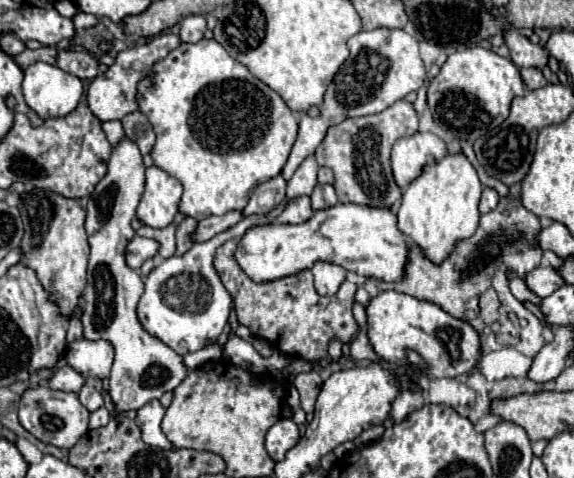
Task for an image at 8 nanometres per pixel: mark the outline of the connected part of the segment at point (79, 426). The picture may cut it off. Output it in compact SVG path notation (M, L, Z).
M38 386L38 388L28 388L22 398L20 398L20 408L18 408L18 418L20 424L34 434L38 440L58 446L62 450L70 450L80 436L88 432L88 416L90 412L80 404L78 396L74 392L52 392L50 388Z

